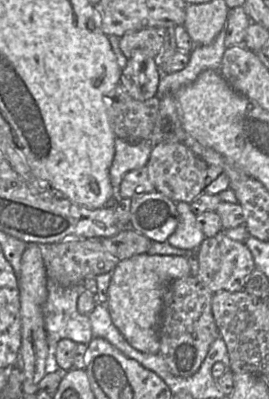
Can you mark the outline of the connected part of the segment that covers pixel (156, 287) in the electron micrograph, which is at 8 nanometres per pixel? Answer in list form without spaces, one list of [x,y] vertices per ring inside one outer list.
[[[134,255],[118,262],[112,271],[107,307],[113,324],[128,343],[140,352],[157,354],[159,326],[166,290],[171,282],[190,275],[188,259],[179,255]]]

